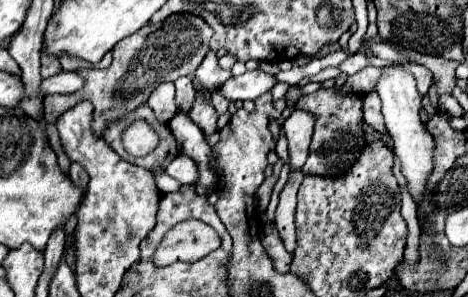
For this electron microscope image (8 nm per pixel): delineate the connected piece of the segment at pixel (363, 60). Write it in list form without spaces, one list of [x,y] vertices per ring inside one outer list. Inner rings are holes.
[[[355,53],[355,55],[351,55],[351,57],[347,57],[341,65],[337,65],[343,73],[347,73],[347,75],[353,75],[353,73],[357,73],[357,71],[361,71],[365,65],[369,63],[369,57],[367,55],[361,55],[361,53]]]

